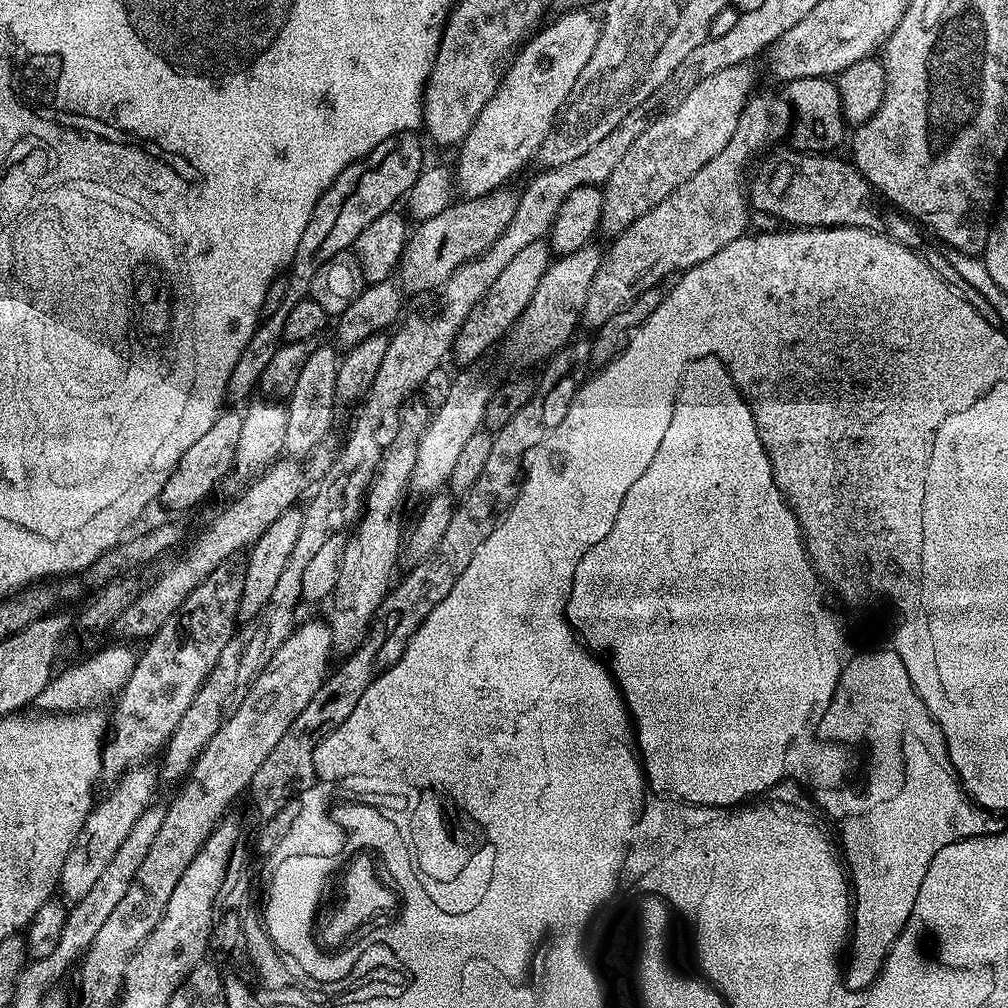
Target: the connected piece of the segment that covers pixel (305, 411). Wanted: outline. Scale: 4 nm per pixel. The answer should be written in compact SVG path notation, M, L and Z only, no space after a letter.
M319 346L304 364L292 393L289 394L285 451L289 457L306 458L317 451L319 444L330 432L334 418L334 406L337 407L337 370L339 355L332 348Z

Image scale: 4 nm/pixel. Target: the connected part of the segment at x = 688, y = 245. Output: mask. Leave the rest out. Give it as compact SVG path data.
M753 91L749 96L742 114L738 118L738 126L734 130L734 138L698 174L686 178L674 194L670 194L654 210L644 212L629 228L624 229L615 237L612 246L603 253L598 270L594 274L594 282L590 282L590 294L586 294L586 306L584 307L583 323L589 324L592 330L598 329L610 318L610 314L618 314L618 310L625 308L630 301L638 298L646 290L657 287L663 276L671 272L683 273L689 268L706 262L706 258L714 258L718 250L730 246L739 236L745 235L748 228L748 212L750 213L750 196L746 191L746 176L744 171L748 163L755 158L759 152L767 150L771 144L776 144L780 139L789 135L792 126L792 105L788 103L783 95L776 92Z

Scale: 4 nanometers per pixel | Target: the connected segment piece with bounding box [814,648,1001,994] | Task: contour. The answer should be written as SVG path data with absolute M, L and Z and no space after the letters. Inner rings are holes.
M886 648L880 651L878 655L874 657L874 660L872 660L872 658L864 658L863 660L860 660L860 662L858 662L858 666L862 666L862 668L866 666L866 668L868 668L868 676L864 676L864 678L862 678L864 682L860 682L860 684L856 682L856 678L854 678L854 676L862 676L862 674L858 674L852 666L856 666L856 664L848 664L848 670L844 672L844 674L848 674L848 676L844 676L844 680L836 680L836 686L834 686L834 690L832 690L832 694L830 694L830 704L828 704L828 710L826 710L826 718L814 718L814 728L816 728L816 809L818 809L818 812L821 815L827 817L827 819L829 816L830 819L837 820L840 824L840 840L844 850L844 852L842 851L842 856L846 865L847 875L850 877L850 892L854 897L854 923L850 928L850 951L846 956L847 967L849 964L852 969L847 969L847 971L844 972L844 985L848 988L849 993L855 994L855 992L863 993L865 989L867 989L868 985L879 981L877 973L880 972L881 966L888 958L890 958L892 952L896 952L896 945L900 943L900 936L903 936L904 932L908 929L908 925L912 924L912 916L916 916L916 900L920 900L920 895L922 895L922 891L925 889L924 880L928 880L928 872L932 872L932 864L936 864L936 856L940 856L940 846L942 846L942 844L968 845L969 841L979 841L980 838L984 836L984 832L996 831L1000 828L1001 823L999 821L1000 816L997 815L997 813L982 807L982 805L976 803L976 801L964 791L964 785L960 783L960 777L956 775L954 766L950 762L944 732L940 728L934 728L934 726L932 726L932 719L934 719L933 716L926 716L927 712L929 712L928 707L916 702L916 696L914 696L914 694L912 694L912 690L910 690L910 686L912 684L908 684L908 682L906 682L904 668L902 668L902 664L898 662L898 654L894 654L890 648Z

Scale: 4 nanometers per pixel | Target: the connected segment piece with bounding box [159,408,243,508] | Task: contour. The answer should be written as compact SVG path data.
M235 409L222 413L212 425L204 428L202 438L178 458L178 466L174 466L174 474L162 486L162 494L159 498L161 505L168 508L192 508L200 504L212 491L216 484L228 473L233 471L236 463L239 435L242 432L243 415Z

